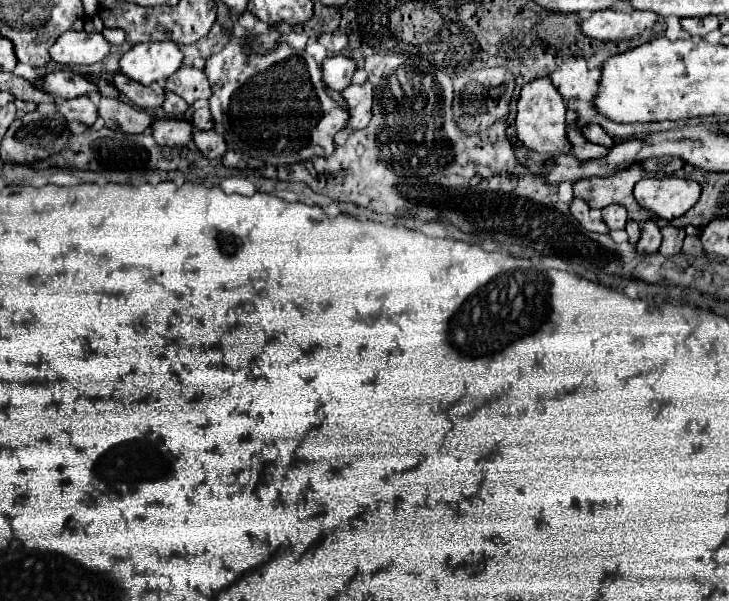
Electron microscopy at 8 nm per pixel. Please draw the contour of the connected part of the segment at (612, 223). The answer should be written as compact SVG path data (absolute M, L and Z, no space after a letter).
M609 205L601 213L603 213L603 221L607 223L609 229L623 229L627 223L627 211L621 205Z

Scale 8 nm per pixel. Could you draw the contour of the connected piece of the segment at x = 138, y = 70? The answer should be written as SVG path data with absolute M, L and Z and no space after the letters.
M149 41L133 45L121 57L121 73L127 73L137 83L149 85L153 81L163 83L169 79L183 61L183 53L173 41Z

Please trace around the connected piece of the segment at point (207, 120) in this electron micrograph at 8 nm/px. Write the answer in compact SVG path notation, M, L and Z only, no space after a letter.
M207 107L195 111L193 125L195 125L195 129L213 129L213 117L211 117L211 113L209 113Z

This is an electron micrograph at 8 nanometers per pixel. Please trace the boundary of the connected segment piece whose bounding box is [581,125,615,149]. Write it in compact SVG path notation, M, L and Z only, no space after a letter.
M585 125L581 131L583 131L585 139L589 139L589 141L593 141L593 143L597 143L597 145L605 145L607 149L615 145L615 141L603 131L601 125Z

